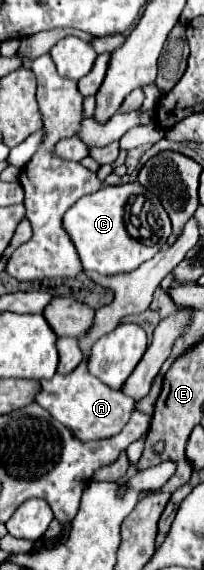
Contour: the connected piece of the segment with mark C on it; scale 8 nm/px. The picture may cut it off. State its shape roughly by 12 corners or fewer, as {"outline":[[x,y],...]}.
{"outline":[[135,182],[103,186],[65,214],[83,270],[131,272],[163,246],[127,232]]}

